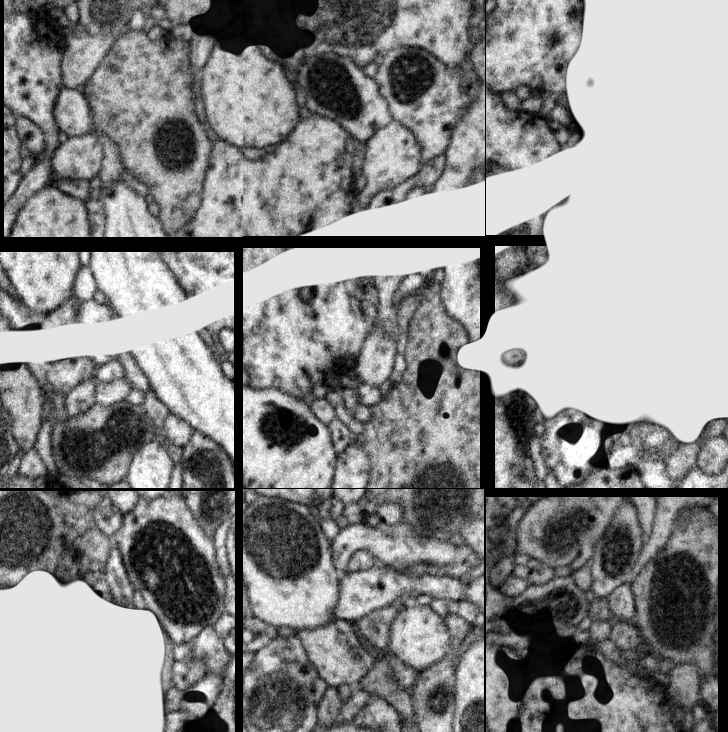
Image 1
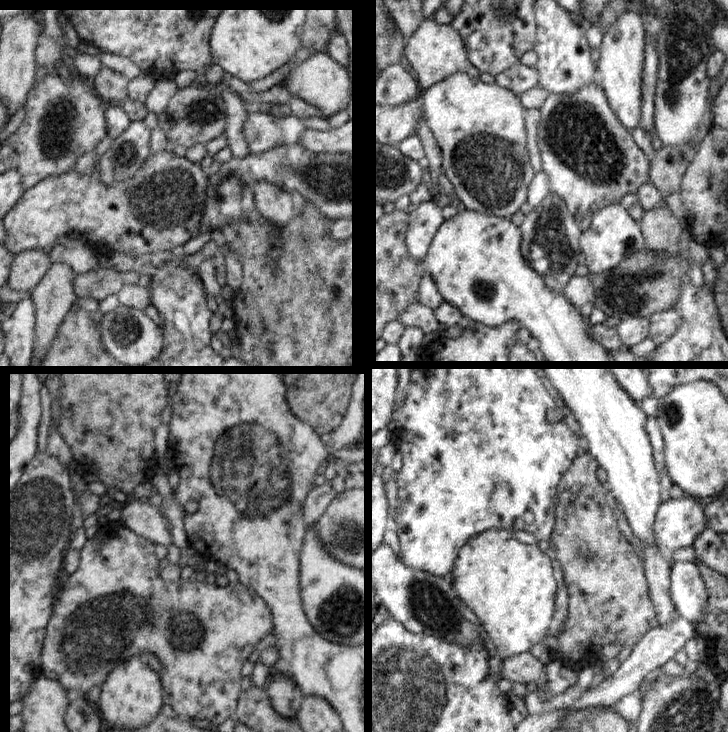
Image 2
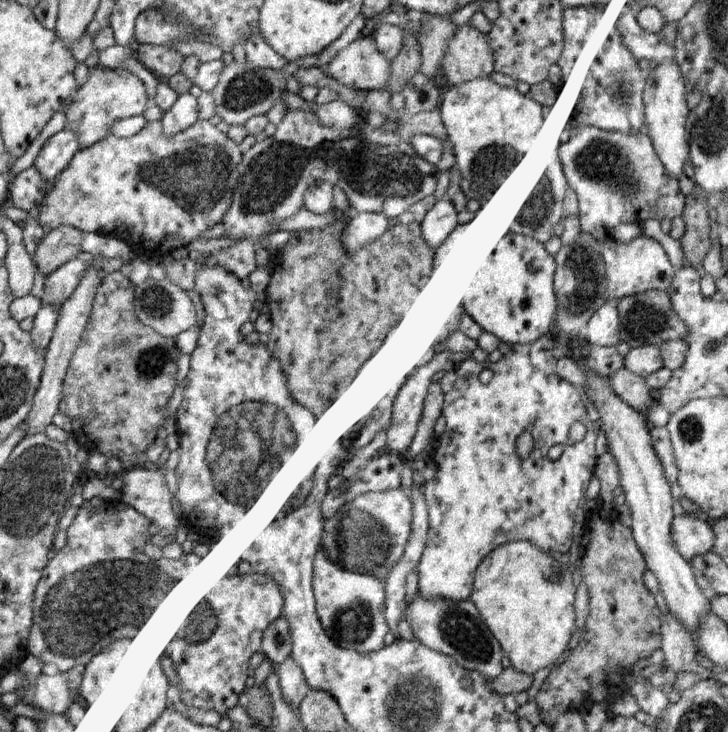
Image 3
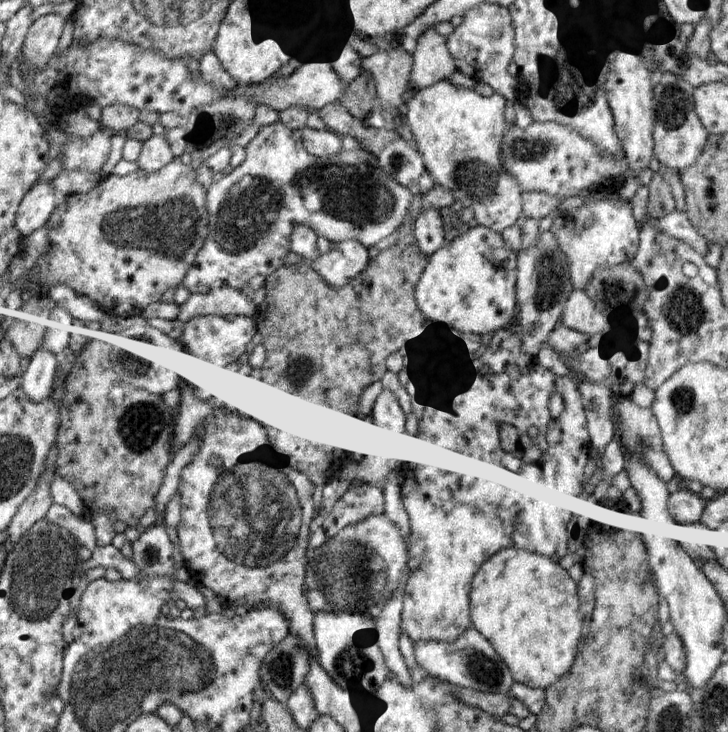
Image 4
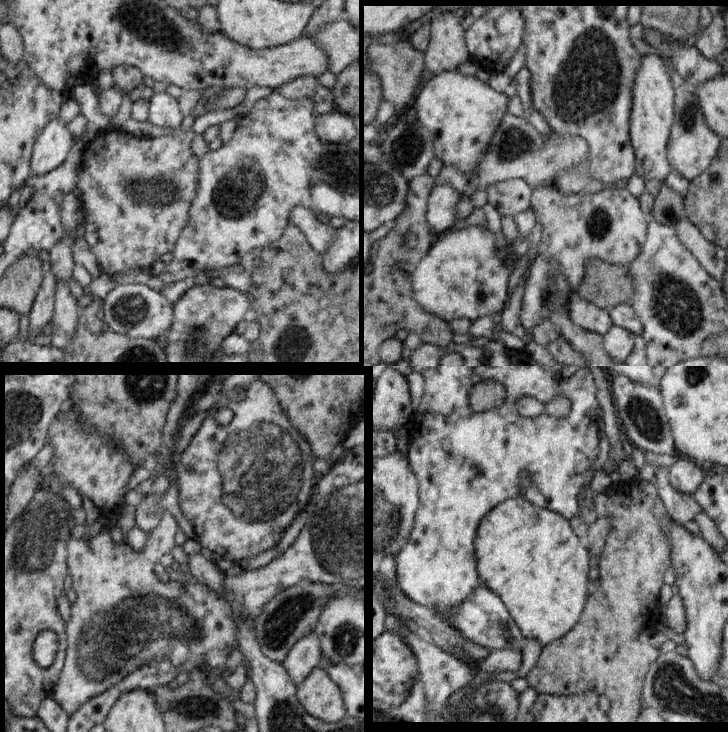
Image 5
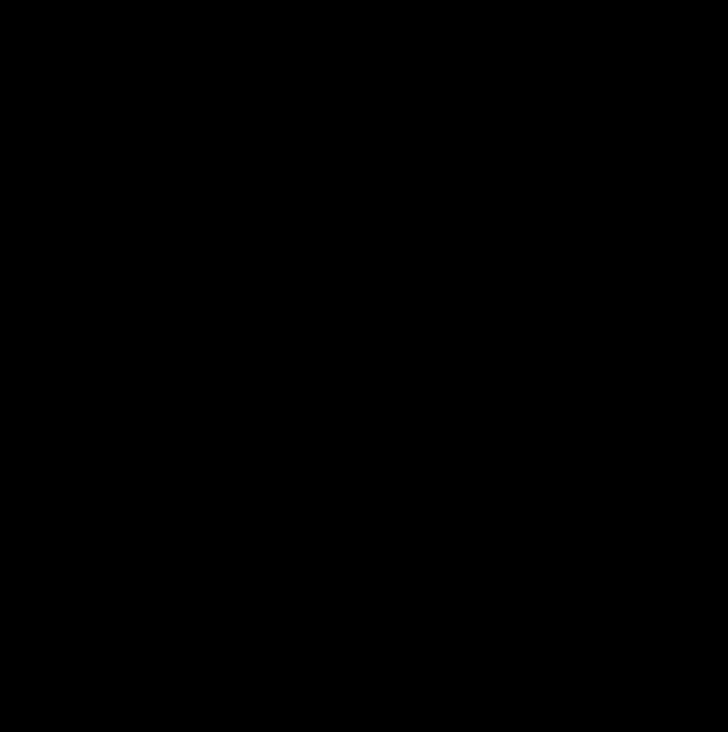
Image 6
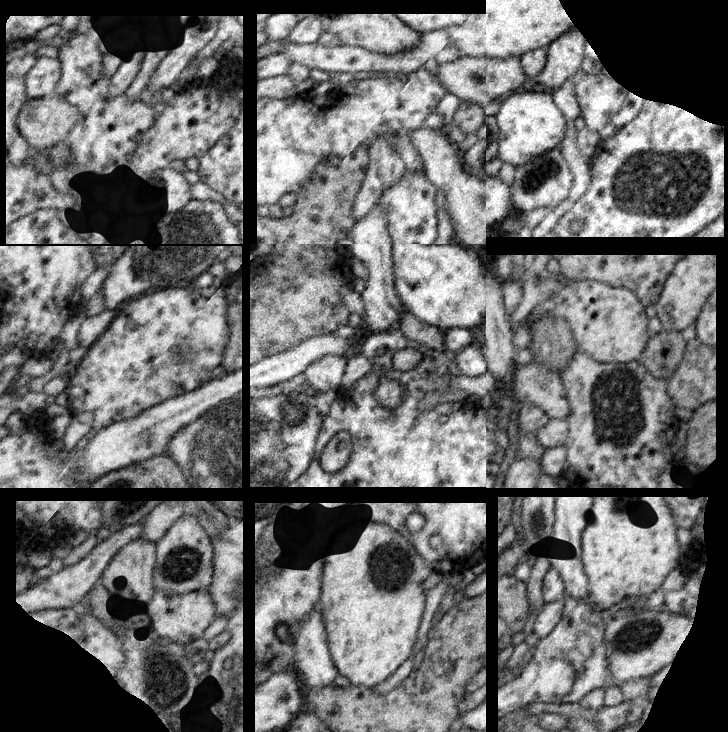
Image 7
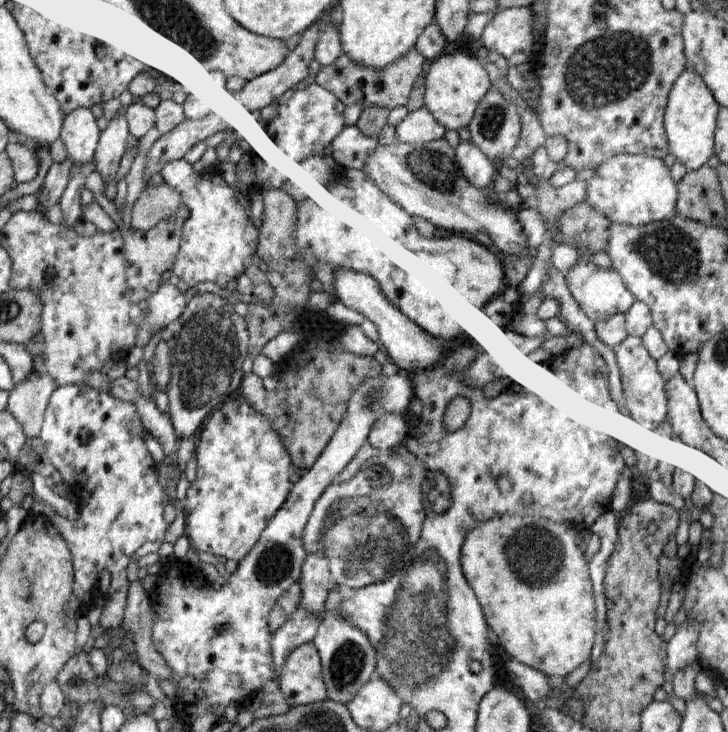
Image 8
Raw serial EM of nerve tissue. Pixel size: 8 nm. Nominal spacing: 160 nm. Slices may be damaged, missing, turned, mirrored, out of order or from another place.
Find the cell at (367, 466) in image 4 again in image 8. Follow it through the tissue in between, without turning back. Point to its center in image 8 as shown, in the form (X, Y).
(389, 432)

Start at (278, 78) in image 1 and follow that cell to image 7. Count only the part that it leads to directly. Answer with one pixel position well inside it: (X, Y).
(371, 627)

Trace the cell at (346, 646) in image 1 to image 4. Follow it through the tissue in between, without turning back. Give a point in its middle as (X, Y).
(432, 62)

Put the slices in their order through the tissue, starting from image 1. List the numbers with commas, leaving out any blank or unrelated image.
1, 2, 3, 4, 5, 7, 8

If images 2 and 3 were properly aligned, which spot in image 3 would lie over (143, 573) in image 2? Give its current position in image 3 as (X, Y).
(133, 547)

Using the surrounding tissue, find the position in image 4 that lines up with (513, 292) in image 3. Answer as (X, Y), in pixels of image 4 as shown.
(473, 288)

